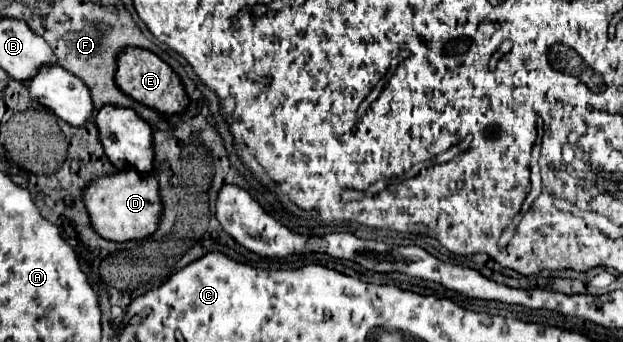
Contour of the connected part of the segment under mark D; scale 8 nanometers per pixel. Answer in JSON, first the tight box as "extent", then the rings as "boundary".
{"extent":[82,166,162,242],"boundary":[[[126,166],[120,172],[98,176],[82,192],[84,206],[90,216],[90,226],[104,238],[114,242],[126,242],[150,236],[158,226],[158,216],[162,212],[158,198],[158,182],[154,174],[140,174]]]}

